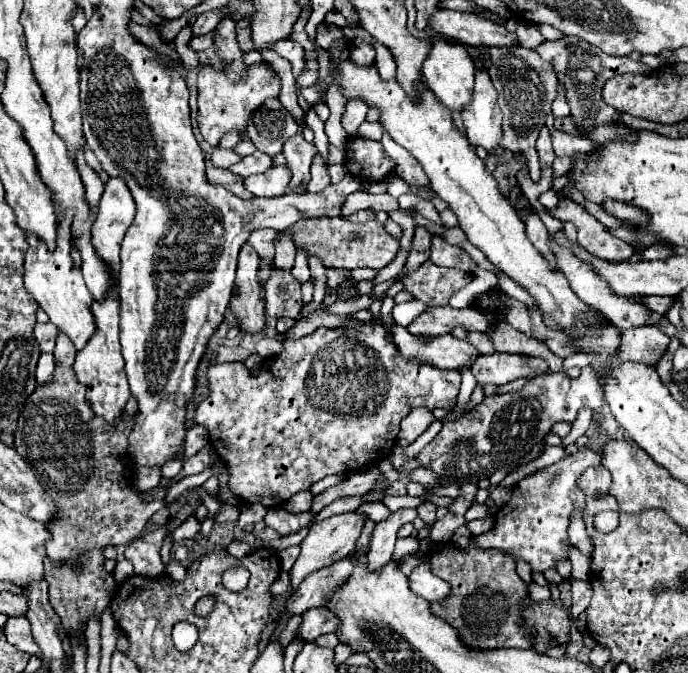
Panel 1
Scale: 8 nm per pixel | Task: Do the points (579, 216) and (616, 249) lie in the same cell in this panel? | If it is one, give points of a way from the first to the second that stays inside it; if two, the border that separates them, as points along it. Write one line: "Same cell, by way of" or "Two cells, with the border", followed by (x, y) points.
Same cell, by way of (602, 251)

